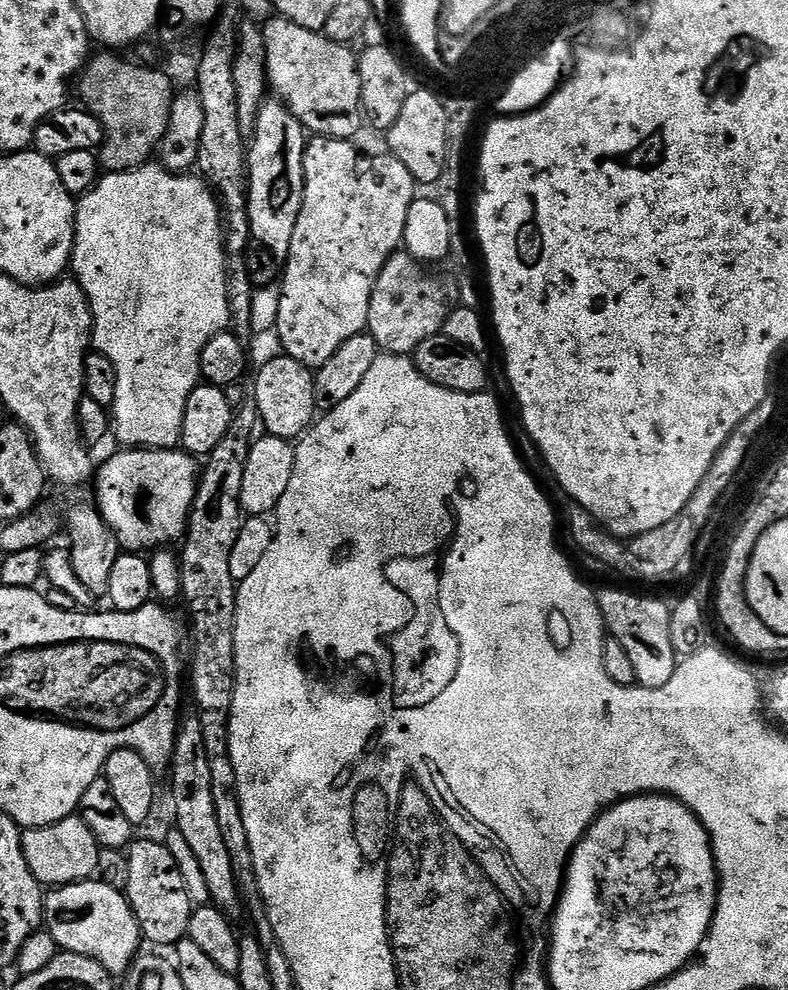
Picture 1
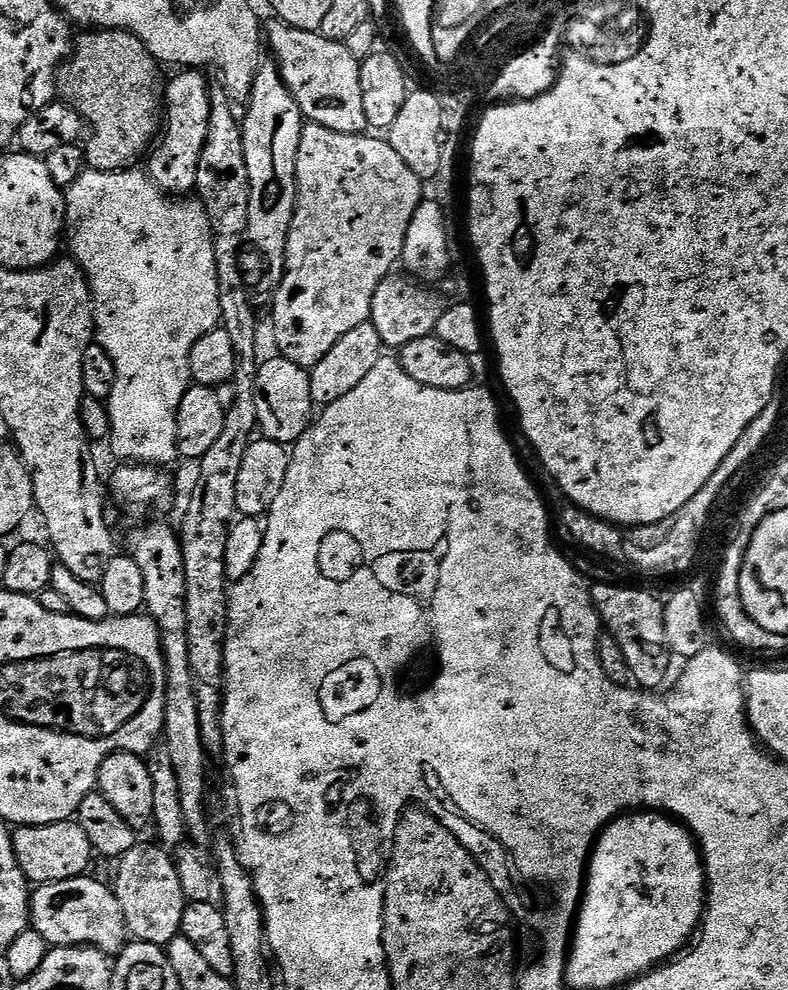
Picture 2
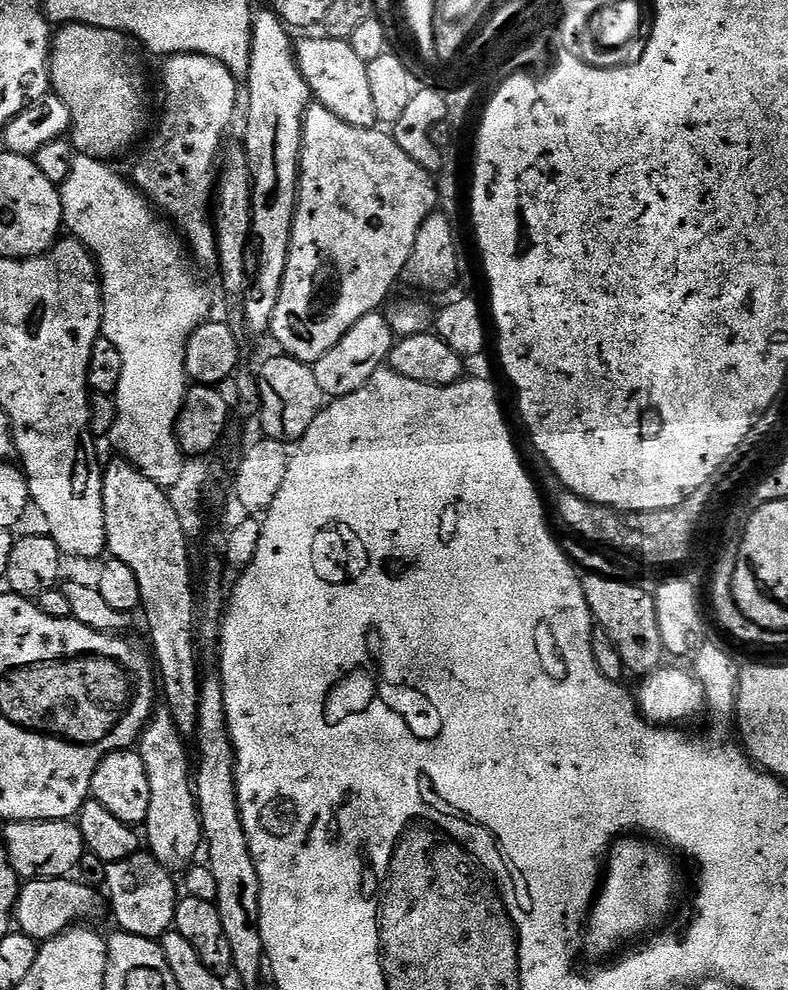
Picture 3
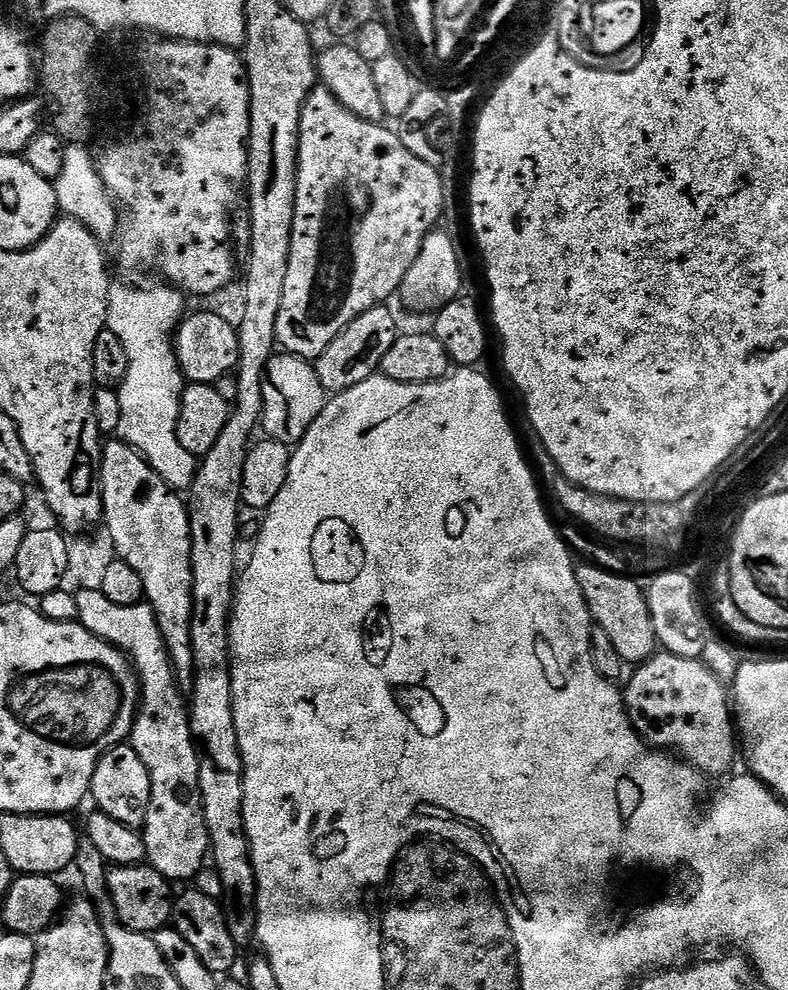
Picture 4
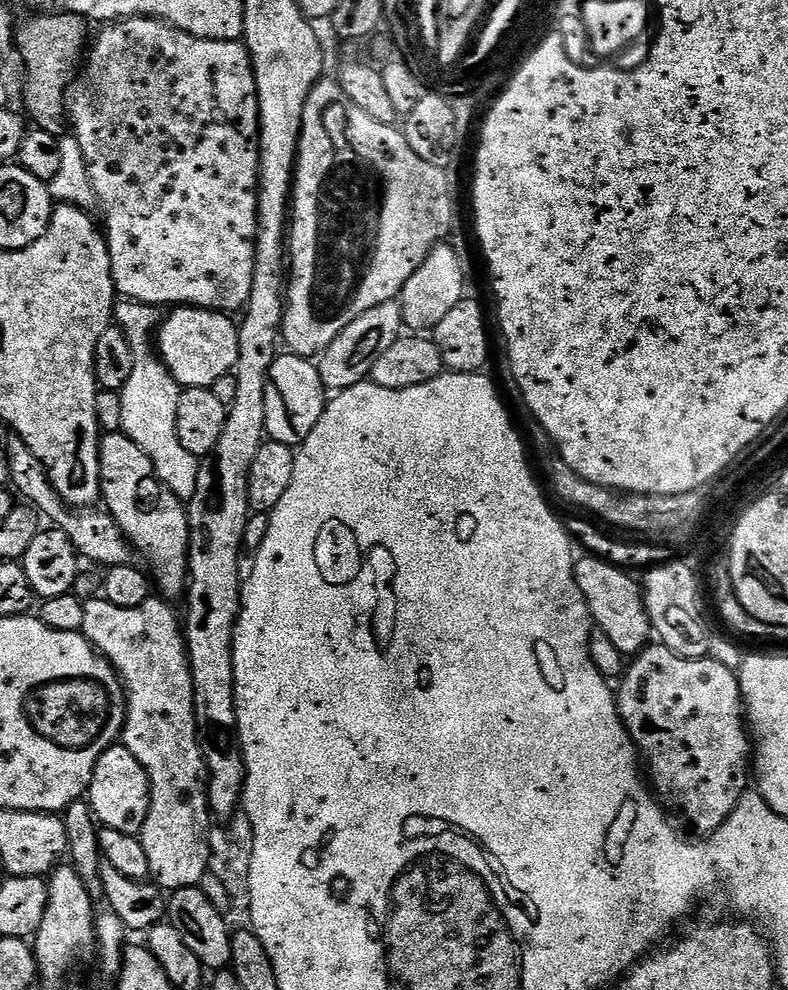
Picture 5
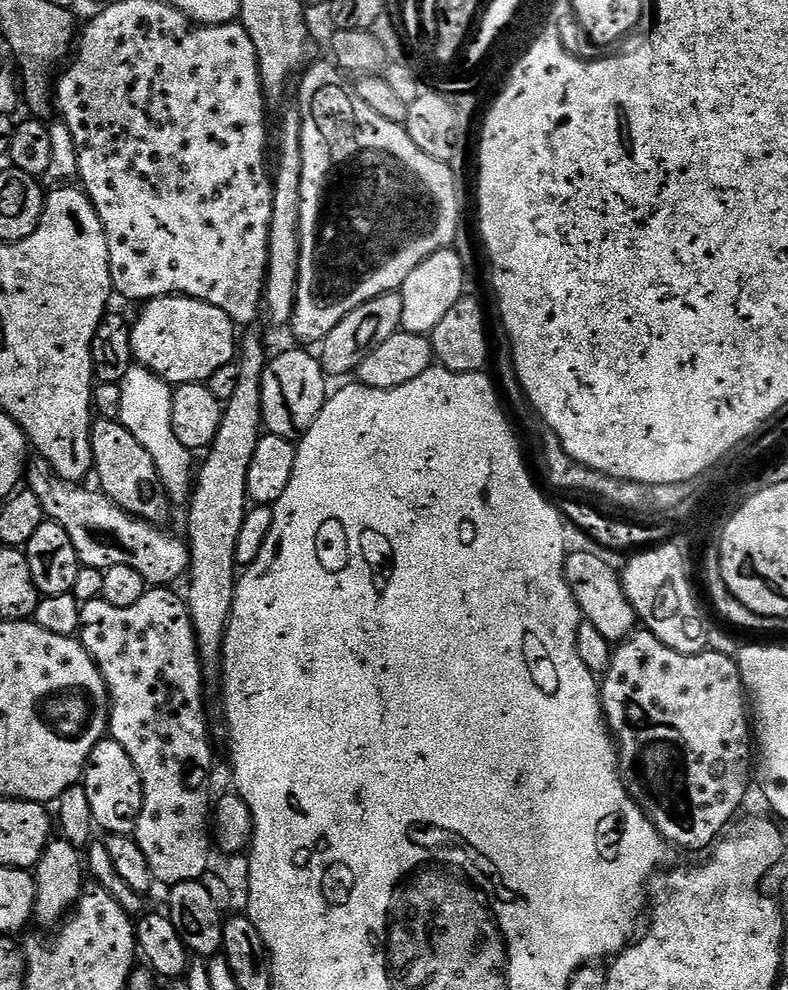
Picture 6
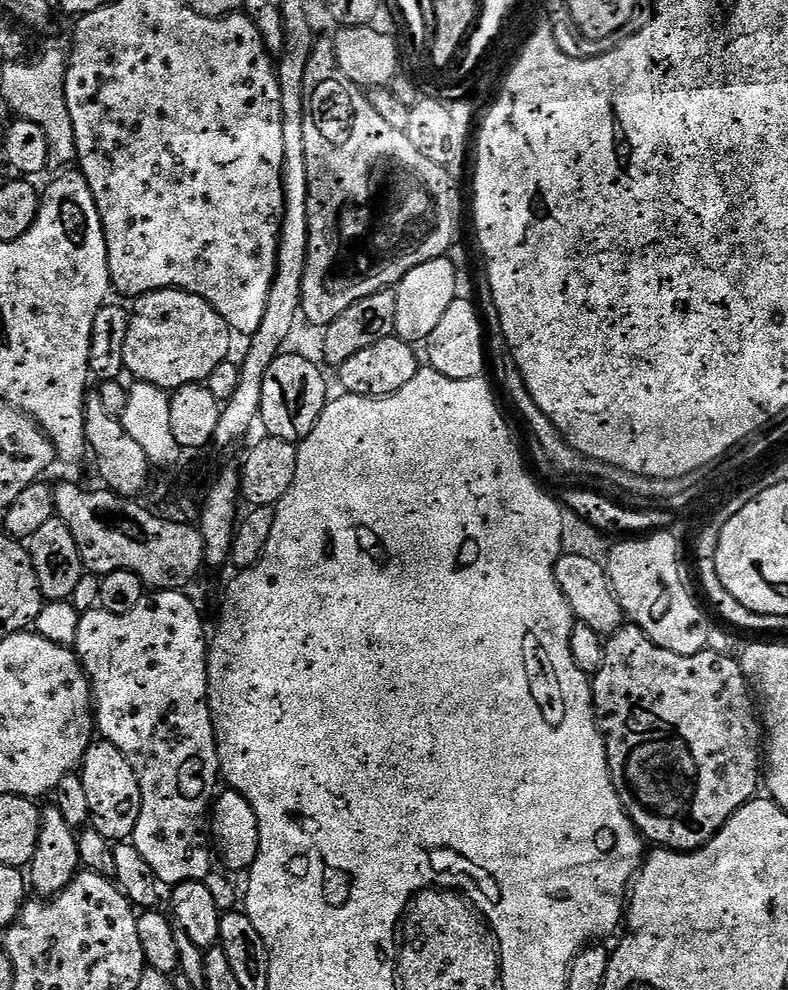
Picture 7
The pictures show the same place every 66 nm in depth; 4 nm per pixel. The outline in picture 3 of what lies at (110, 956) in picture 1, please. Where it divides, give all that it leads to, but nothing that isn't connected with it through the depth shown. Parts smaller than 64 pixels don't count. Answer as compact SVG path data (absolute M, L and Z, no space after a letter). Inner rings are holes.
M71 877L52 880L29 880L21 885L13 912L15 925L24 935L37 942L49 940L65 929L96 915L104 904L103 895L87 883Z

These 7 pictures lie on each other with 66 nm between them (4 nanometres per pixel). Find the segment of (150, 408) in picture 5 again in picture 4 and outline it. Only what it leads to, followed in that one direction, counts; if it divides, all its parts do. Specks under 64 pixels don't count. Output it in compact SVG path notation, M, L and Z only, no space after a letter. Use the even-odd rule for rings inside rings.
M113 283L108 290L108 323L107 331L114 334L114 338L118 338L118 342L122 342L122 346L126 346L126 362L128 369L126 370L126 378L118 386L120 393L120 405L122 406L122 418L118 422L118 436L124 443L130 445L133 450L138 452L141 458L150 465L157 474L168 483L168 487L173 490L191 489L192 483L196 481L196 470L198 467L197 457L190 454L190 450L182 450L182 446L178 442L178 434L176 427L178 426L178 410L180 409L180 395L184 392L186 381L183 372L180 370L180 364L176 360L176 349L174 347L174 333L180 327L182 317L185 315L184 300L186 301L185 293L171 287L163 286L164 288L127 288L124 284Z

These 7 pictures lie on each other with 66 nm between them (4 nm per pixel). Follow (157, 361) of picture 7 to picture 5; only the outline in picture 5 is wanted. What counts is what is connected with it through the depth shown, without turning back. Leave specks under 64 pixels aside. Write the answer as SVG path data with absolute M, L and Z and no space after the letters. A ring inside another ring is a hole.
M176 306L169 312L172 313L165 320L163 317L159 321L154 336L160 359L171 376L179 382L181 389L212 389L218 378L231 373L238 362L240 329L237 321L231 315L211 308Z

